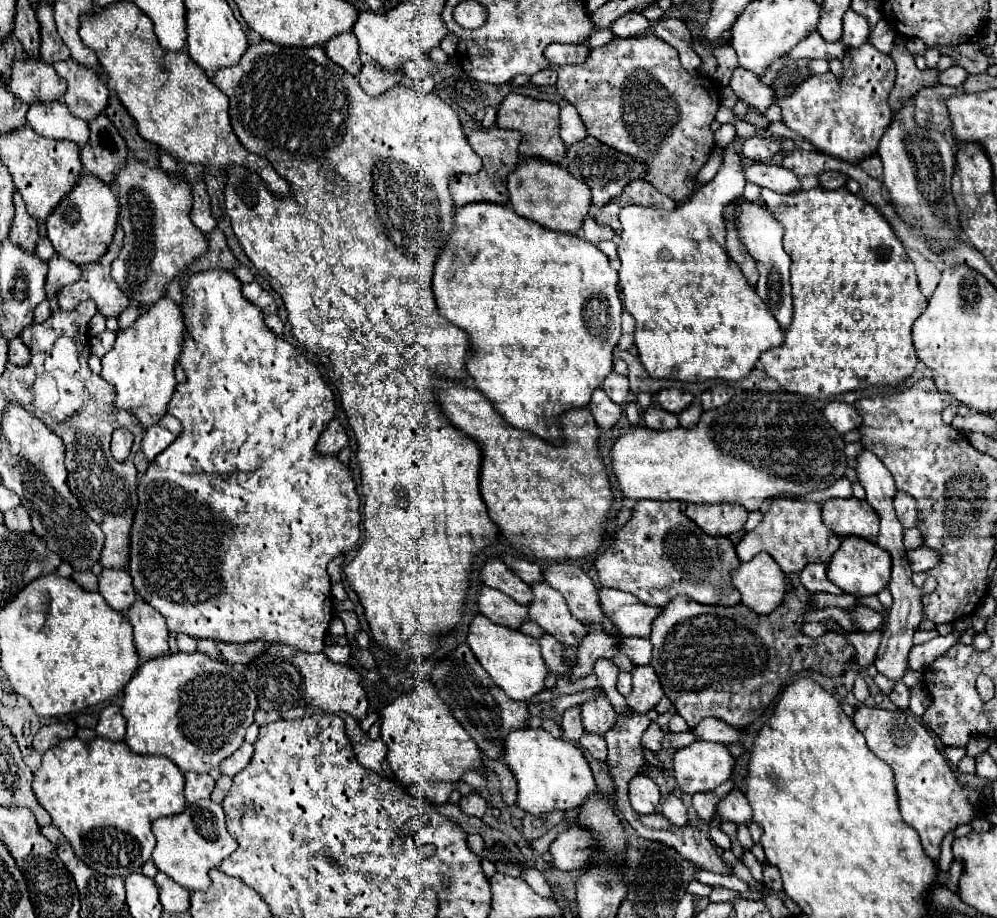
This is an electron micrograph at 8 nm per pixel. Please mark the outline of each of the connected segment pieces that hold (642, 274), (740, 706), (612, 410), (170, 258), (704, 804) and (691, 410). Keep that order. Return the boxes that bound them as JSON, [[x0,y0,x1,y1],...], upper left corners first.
[[617,144,785,382],[651,574,855,728],[587,388,621,430],[111,158,207,308],[693,780,733,822],[679,402,701,428]]

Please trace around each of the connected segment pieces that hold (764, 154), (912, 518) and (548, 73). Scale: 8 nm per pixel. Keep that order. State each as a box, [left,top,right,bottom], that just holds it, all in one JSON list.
[[743,136,773,162],[893,492,917,528],[531,70,557,86]]

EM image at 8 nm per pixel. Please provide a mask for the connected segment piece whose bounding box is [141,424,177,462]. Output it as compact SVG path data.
M153 424L151 428L145 430L143 442L141 442L141 450L145 454L145 458L151 462L159 452L163 452L177 436L165 428L161 428L159 424Z

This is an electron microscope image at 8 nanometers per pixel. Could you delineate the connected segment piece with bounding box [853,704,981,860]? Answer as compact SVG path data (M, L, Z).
M861 704L853 714L853 722L857 730L867 738L871 752L875 752L893 770L901 818L921 836L925 854L931 860L939 860L943 836L949 830L967 824L975 812L981 810L979 790L959 786L955 772L937 750L931 732L909 710L881 710Z

